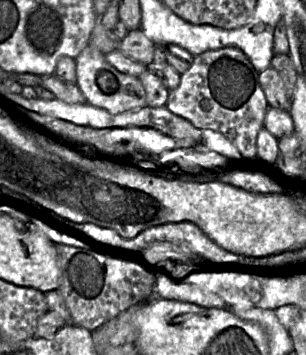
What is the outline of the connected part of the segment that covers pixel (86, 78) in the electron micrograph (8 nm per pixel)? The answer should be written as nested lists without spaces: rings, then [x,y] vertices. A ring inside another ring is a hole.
[[[88,45],[75,58],[76,84],[86,101],[110,114],[120,114],[146,106],[146,94],[139,77],[119,72],[105,59],[105,55],[94,45]]]

